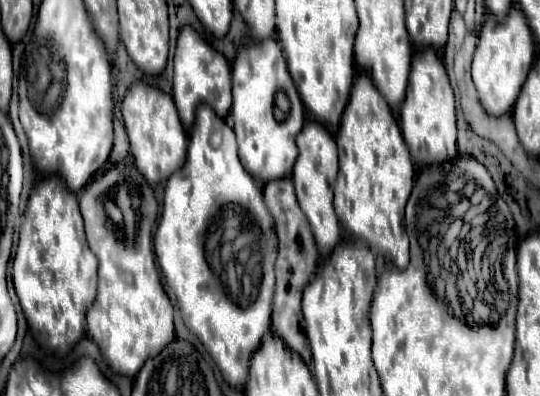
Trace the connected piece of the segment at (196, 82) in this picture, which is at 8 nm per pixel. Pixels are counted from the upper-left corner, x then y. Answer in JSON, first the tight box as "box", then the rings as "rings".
{"box":[172,26,232,128],"rings":[[[184,26],[178,36],[176,54],[174,54],[174,88],[172,98],[180,112],[184,128],[192,126],[196,106],[206,102],[214,108],[220,118],[226,118],[232,106],[232,82],[230,82],[230,64],[216,48],[212,48],[192,26]]]}

